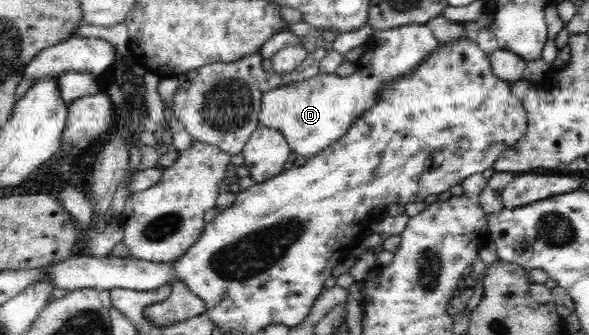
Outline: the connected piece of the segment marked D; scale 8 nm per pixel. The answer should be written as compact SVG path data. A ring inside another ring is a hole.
M426 23L404 24L388 30L375 30L363 46L362 56L354 62L356 72L347 77L336 73L315 77L282 88L272 88L261 97L258 123L260 127L272 127L283 134L292 152L305 160L316 156L339 140L362 114L376 102L380 86L392 78L412 73L432 50L438 48L438 39Z

